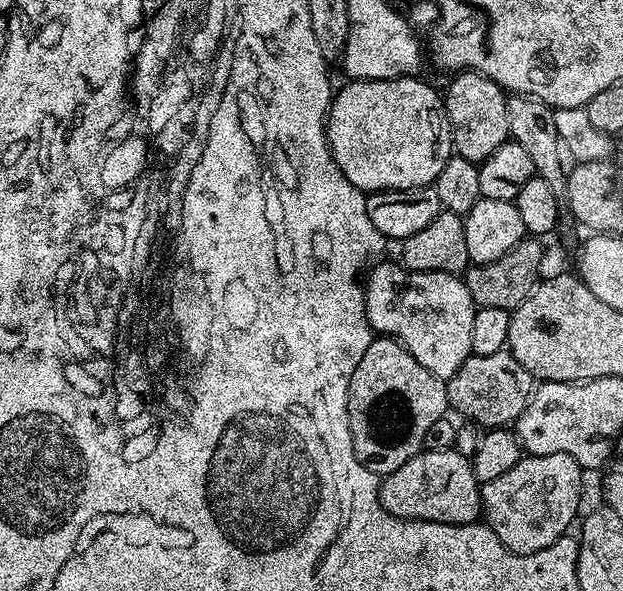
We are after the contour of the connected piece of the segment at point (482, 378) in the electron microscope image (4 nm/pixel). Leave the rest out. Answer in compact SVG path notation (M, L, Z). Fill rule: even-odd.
M503 349L484 355L472 353L445 384L453 410L472 419L473 424L482 425L481 428L493 429L517 422L533 395L536 380L508 349Z

